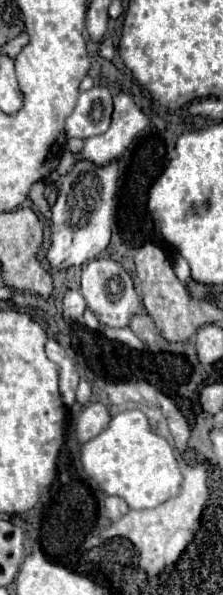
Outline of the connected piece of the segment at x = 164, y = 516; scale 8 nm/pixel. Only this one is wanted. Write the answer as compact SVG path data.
M183 469L183 485L181 485L181 493L177 497L171 497L169 501L161 503L155 509L145 509L145 511L129 511L123 519L119 519L117 523L109 525L103 531L103 539L111 539L111 537L125 537L129 539L137 553L139 553L139 567L145 569L149 575L157 575L163 569L167 569L169 565L173 565L179 555L183 553L183 549L187 547L187 543L193 539L193 535L179 535L181 531L195 531L199 525L199 517L201 511L205 507L207 501L207 471L203 469Z

